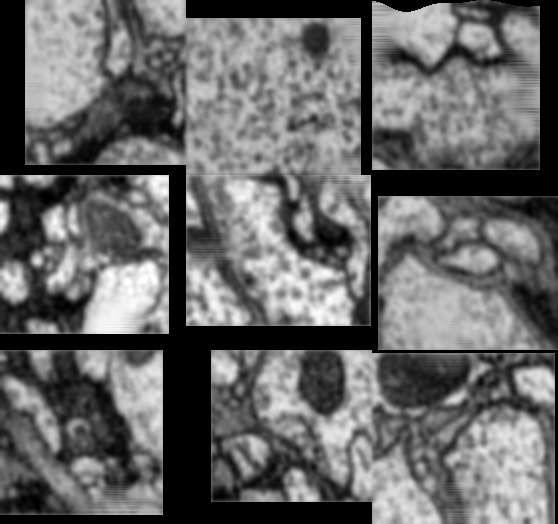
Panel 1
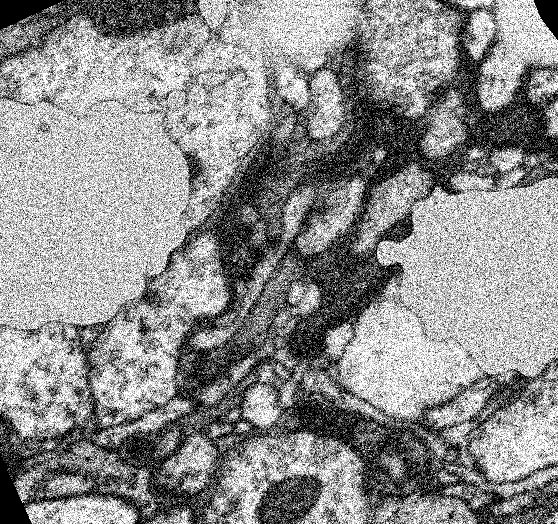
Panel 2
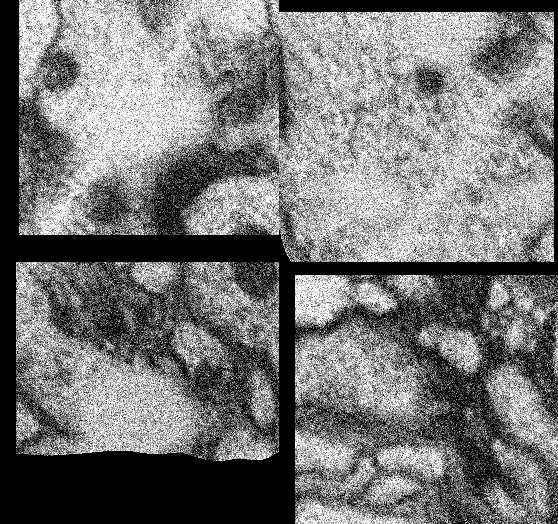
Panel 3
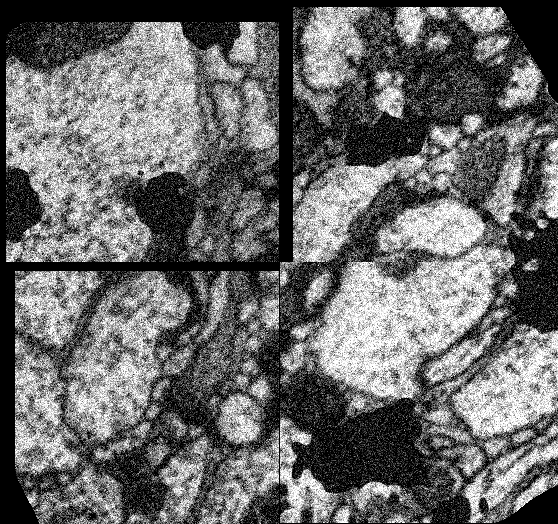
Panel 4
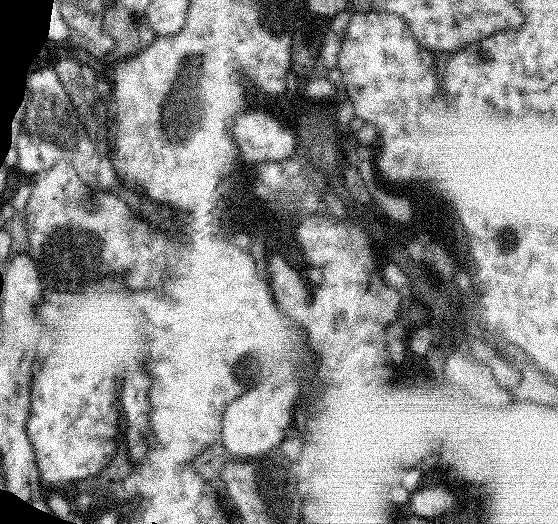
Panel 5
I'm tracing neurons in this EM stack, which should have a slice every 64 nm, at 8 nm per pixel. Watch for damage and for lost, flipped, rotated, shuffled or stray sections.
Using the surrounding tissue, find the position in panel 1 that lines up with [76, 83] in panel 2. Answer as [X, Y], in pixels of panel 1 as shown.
[192, 104]

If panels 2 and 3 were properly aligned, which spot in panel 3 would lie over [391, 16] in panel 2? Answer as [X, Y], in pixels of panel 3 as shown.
[337, 382]

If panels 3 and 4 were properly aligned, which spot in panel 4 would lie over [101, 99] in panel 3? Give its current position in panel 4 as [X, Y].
[380, 307]

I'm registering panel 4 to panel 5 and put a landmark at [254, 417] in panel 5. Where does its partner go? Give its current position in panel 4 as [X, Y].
[447, 231]

